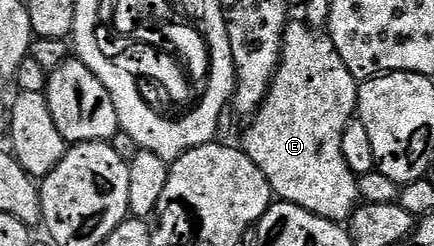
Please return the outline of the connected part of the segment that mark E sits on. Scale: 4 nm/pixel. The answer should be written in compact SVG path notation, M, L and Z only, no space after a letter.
M292 20L287 26L279 69L263 105L250 118L248 125L251 126L243 133L241 148L257 167L261 167L261 175L265 175L278 200L293 203L318 217L343 223L361 201L359 178L349 171L349 163L345 163L345 155L341 155L341 135L345 135L345 127L356 116L359 107L360 82L355 80L349 67L341 63L341 55L337 55L337 47L333 47L330 36L299 21Z

